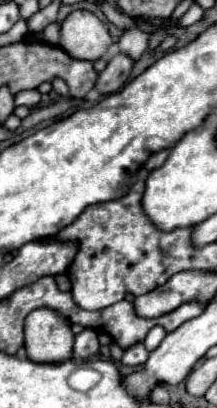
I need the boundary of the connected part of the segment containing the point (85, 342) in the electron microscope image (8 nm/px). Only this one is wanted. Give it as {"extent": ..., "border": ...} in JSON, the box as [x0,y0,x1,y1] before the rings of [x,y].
{"extent":[72,329,100,361],"border":[[[84,329],[82,333],[76,335],[74,339],[74,349],[72,349],[72,357],[86,361],[90,357],[94,357],[100,351],[100,343],[98,343],[98,335],[94,329]]]}

